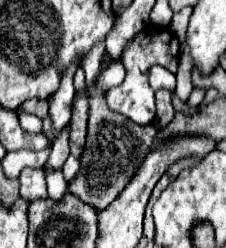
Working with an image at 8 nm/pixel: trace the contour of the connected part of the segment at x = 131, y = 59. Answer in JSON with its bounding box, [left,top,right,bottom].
[106,30,180,126]

